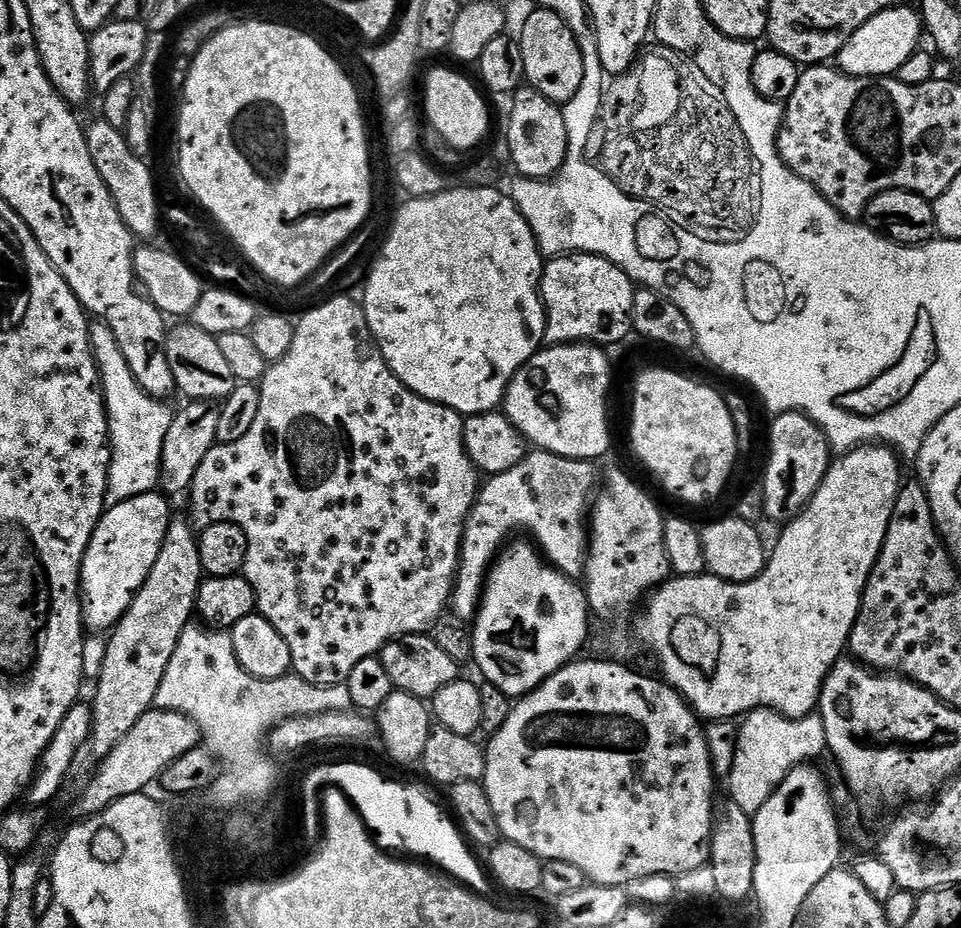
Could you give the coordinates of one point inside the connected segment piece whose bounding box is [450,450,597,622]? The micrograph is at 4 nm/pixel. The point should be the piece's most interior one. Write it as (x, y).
(547, 495)

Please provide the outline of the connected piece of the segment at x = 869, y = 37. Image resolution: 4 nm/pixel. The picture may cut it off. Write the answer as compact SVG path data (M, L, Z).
M915 7L888 8L870 18L842 46L838 67L848 76L891 77L921 47L920 32L922 36L922 17Z

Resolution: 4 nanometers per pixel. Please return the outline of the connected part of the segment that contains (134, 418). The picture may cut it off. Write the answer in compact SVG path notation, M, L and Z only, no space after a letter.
M93 323L90 331L92 352L96 356L96 365L100 371L100 387L104 389L108 436L112 439L112 461L104 499L104 507L109 509L118 506L118 502L126 502L130 498L138 498L142 494L153 491L159 485L162 446L166 442L166 434L170 430L174 412L164 405L167 403L163 399L147 396L142 386L138 386L107 324Z

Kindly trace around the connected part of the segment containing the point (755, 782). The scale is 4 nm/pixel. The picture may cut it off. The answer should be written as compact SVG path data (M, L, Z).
M757 708L743 717L739 725L738 750L734 754L734 770L726 777L731 803L742 806L750 814L762 810L790 770L811 761L811 756L825 755L826 726L818 714L791 720L772 708Z

